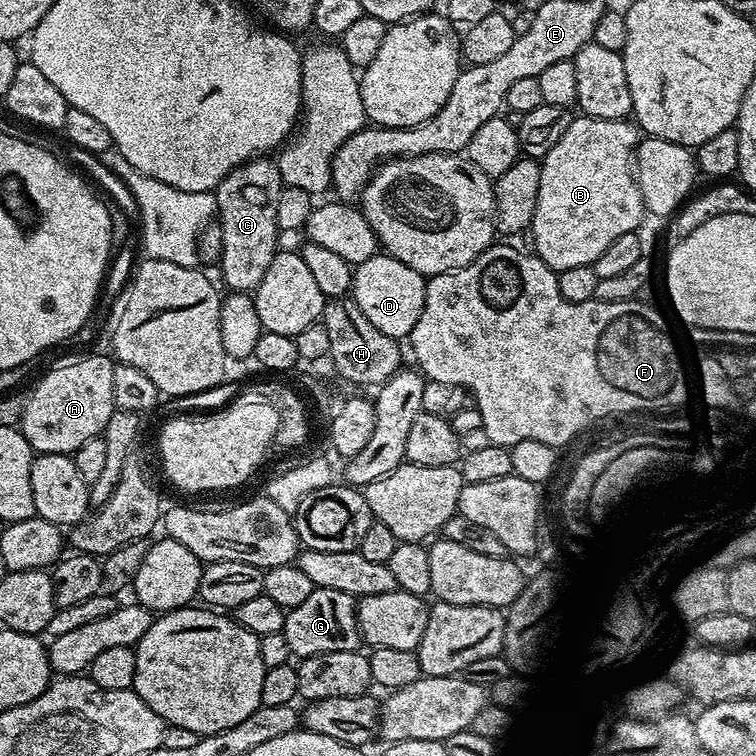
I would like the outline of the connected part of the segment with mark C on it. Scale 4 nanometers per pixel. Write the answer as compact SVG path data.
M253 158L230 170L214 190L216 216L222 234L218 253L220 276L232 292L251 293L260 284L260 276L276 256L276 203L282 183L272 158Z

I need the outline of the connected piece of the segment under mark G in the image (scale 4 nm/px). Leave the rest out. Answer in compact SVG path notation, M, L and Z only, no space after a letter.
M313 587L312 592L306 594L296 606L285 611L282 635L289 653L293 657L303 658L334 650L357 651L361 638L350 611L353 604L353 597L338 590Z

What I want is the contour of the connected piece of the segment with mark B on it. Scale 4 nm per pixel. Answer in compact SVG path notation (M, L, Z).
M577 115L570 122L570 126L566 126L562 138L558 138L558 142L554 142L554 146L550 146L550 150L540 160L540 185L538 186L538 202L534 206L534 218L530 229L530 237L532 236L532 244L535 255L539 256L541 262L553 272L559 274L570 270L571 268L587 268L598 258L598 254L602 254L602 250L606 250L606 246L610 246L610 242L614 242L614 238L622 238L622 234L630 234L639 229L640 219L646 216L644 207L644 199L640 193L640 187L636 181L634 171L634 157L636 155L636 146L642 139L642 133L631 119L626 120L607 120L606 118L594 118L593 116Z

